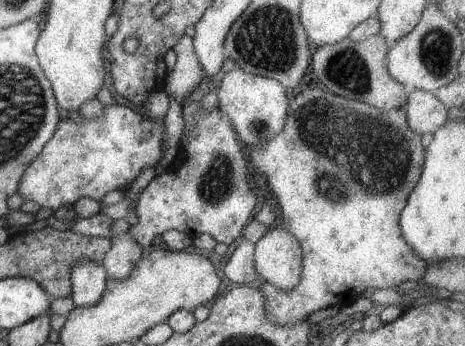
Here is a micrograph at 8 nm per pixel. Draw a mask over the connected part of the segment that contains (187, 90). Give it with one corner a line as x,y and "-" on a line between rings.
181,36
172,50
176,55
176,62
166,73
161,89
169,98
172,97
181,105
180,102
185,97
189,97
193,91
196,91
205,73
195,55
191,37

